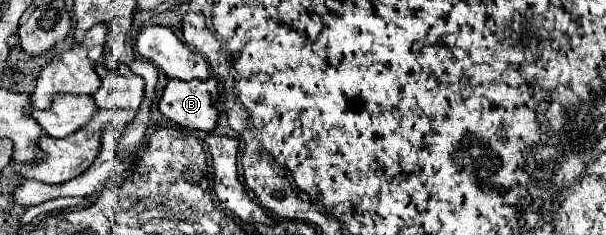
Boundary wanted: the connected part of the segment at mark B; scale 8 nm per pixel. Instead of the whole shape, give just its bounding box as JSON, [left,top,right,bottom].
[158,81,218,131]

